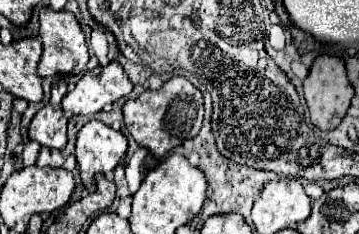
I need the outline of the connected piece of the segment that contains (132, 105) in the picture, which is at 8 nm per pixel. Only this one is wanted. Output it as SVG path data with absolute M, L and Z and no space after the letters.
M174 76L158 90L146 90L134 100L126 100L124 124L134 140L148 148L156 158L164 158L172 148L180 146L186 138L194 138L202 126L204 102L202 92L192 86L184 76Z

